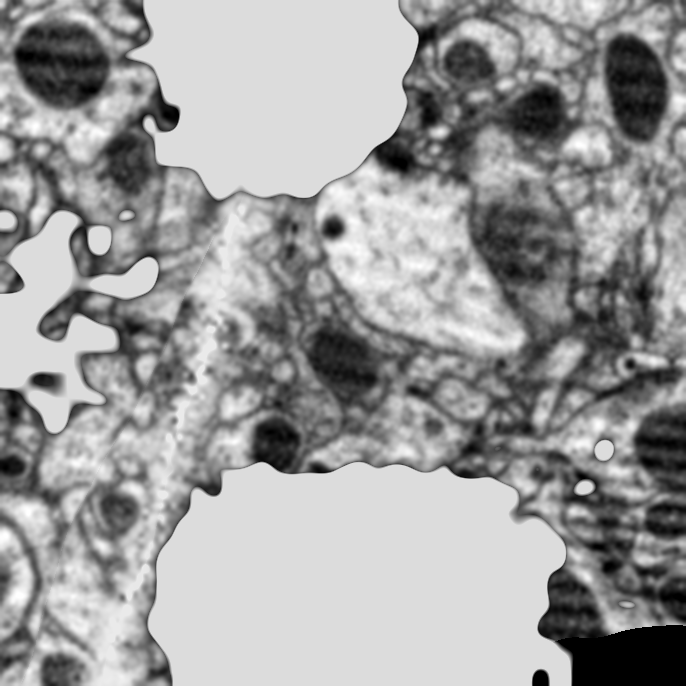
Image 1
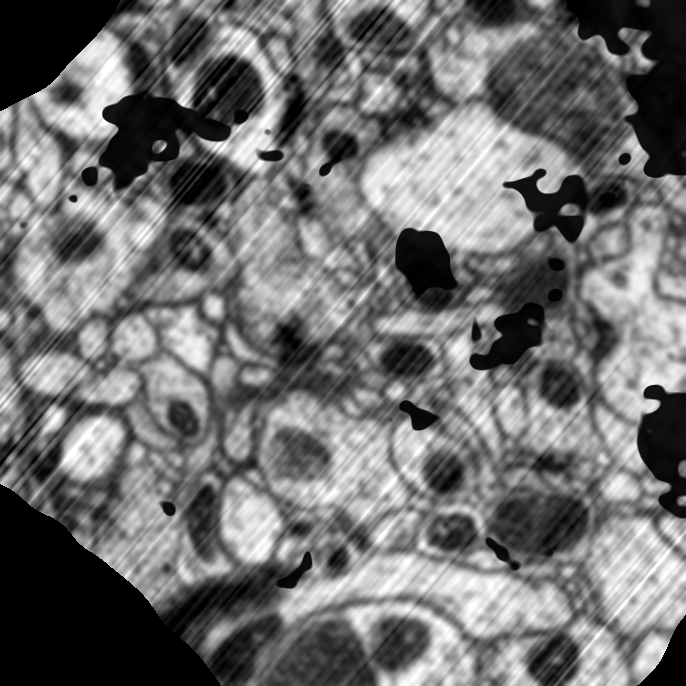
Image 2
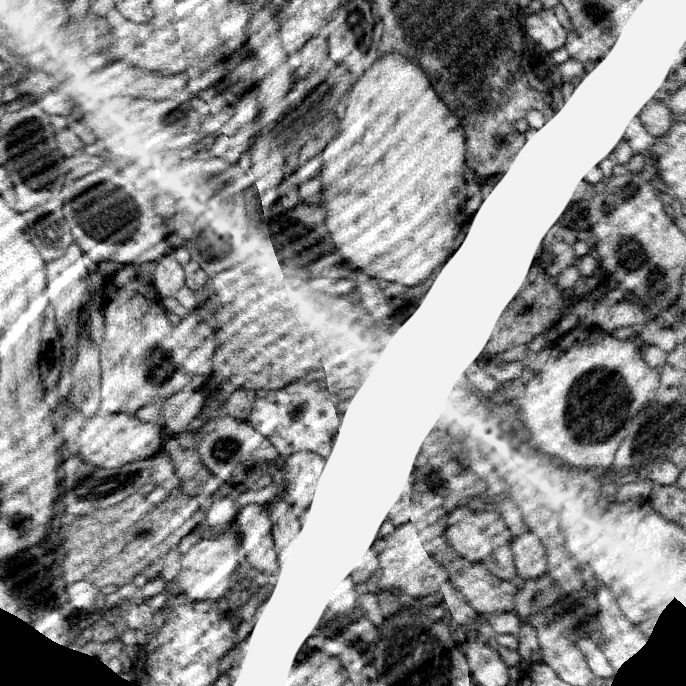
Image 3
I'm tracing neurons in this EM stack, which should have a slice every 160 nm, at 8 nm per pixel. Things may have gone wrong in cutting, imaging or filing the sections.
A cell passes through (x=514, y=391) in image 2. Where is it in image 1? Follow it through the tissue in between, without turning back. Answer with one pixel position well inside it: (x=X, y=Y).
(x=240, y=400)

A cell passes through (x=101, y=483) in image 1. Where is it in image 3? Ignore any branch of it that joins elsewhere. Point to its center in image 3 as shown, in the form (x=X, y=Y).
(x=66, y=279)

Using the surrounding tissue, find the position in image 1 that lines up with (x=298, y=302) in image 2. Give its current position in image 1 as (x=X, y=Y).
(x=173, y=263)

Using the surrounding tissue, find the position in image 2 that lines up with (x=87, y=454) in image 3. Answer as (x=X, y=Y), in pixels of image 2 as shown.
(x=253, y=541)

